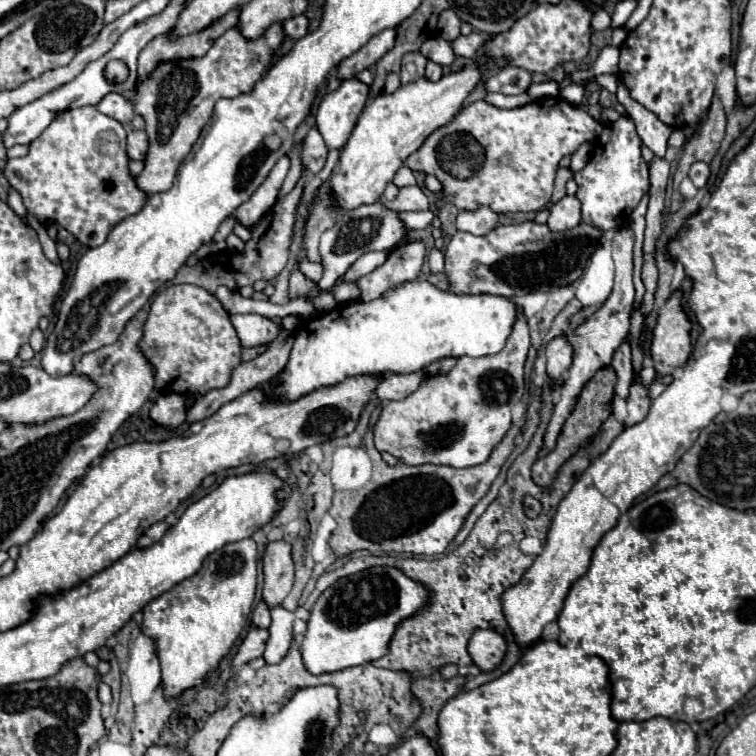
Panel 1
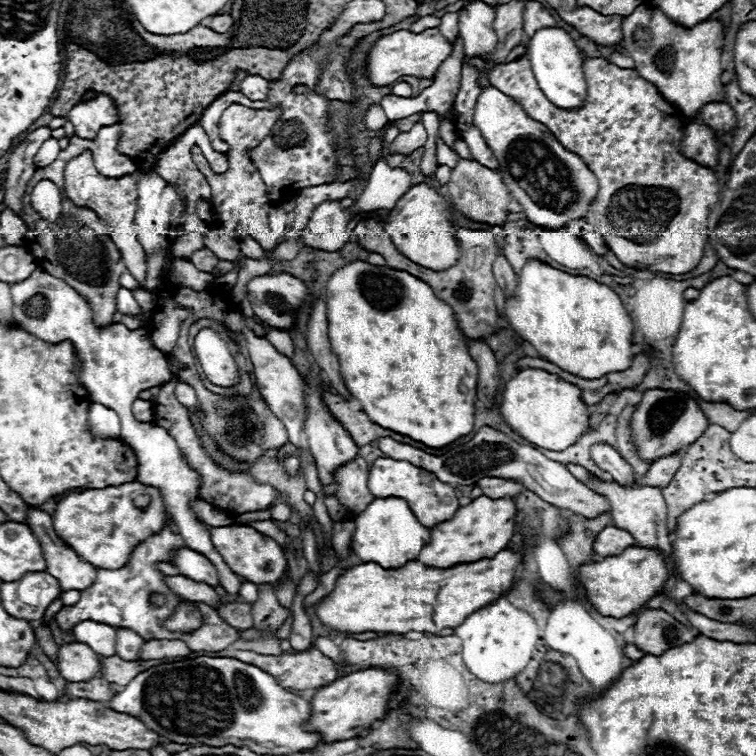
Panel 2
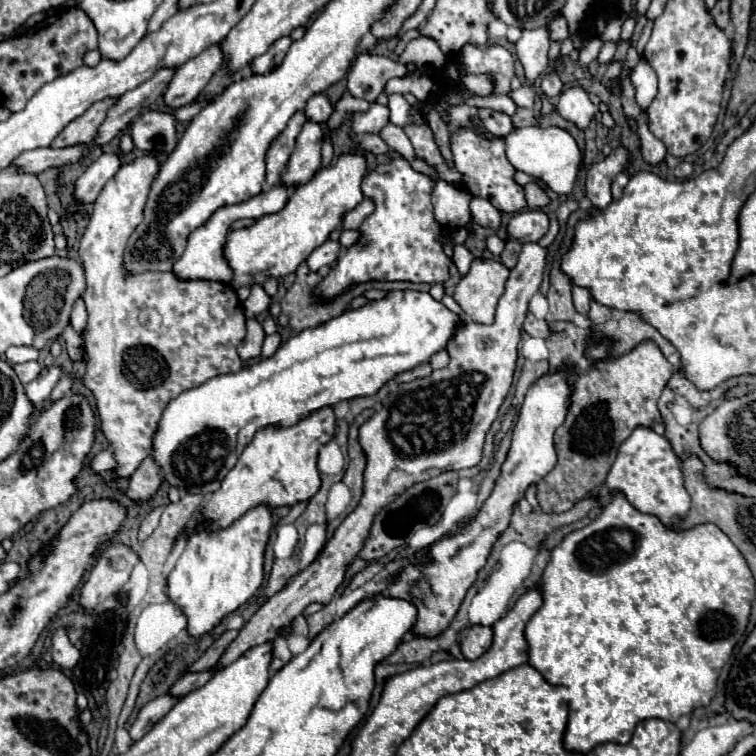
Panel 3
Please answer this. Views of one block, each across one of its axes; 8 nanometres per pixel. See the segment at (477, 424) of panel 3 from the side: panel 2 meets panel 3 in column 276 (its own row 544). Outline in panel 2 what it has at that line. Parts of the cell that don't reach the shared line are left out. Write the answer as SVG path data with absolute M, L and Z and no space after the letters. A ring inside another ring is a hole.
M606 526L594 538L594 552L604 558L604 556L620 554L624 548L634 546L634 544L636 544L636 540L632 538L630 532L620 530L620 528L614 528L614 526Z

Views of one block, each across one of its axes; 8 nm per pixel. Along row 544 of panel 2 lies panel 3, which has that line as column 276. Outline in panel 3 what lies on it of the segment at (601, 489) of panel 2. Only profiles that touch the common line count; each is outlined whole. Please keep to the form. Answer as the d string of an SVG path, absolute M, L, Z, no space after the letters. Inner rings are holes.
M278 636L274 640L274 648L272 648L272 654L274 654L274 660L272 660L272 670L280 670L286 662L290 662L292 658L292 652L288 650L288 644L286 644L286 638Z

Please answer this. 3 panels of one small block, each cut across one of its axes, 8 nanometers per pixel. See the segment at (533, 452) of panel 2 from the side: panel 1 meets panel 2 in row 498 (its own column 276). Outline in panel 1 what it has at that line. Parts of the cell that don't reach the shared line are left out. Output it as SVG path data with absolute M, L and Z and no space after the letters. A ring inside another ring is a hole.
M272 542L264 554L264 588L262 600L266 602L268 610L282 604L288 596L294 582L294 566L290 558L290 546L286 542Z

